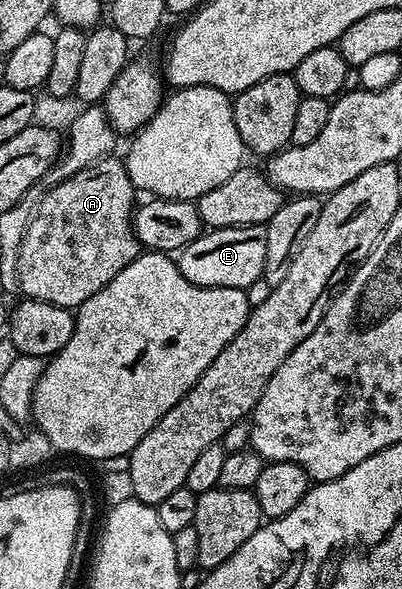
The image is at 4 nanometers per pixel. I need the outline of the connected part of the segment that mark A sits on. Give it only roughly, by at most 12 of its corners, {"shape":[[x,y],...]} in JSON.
{"shape":[[105,156],[38,198],[24,298],[78,310],[139,256],[137,190]]}

